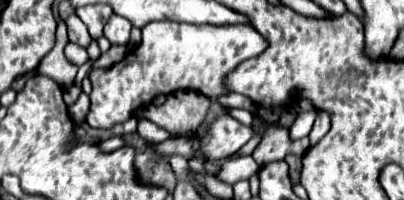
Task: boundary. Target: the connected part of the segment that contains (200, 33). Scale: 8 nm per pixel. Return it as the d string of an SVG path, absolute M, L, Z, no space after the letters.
M151 22L143 28L143 42L131 50L121 62L111 66L109 70L93 70L89 74L93 90L91 90L91 108L85 122L91 128L111 128L117 122L125 122L139 108L153 102L159 94L171 94L177 90L195 90L205 94L207 98L217 98L225 94L223 78L245 58L253 58L267 48L267 42L253 26L195 26L183 22Z

